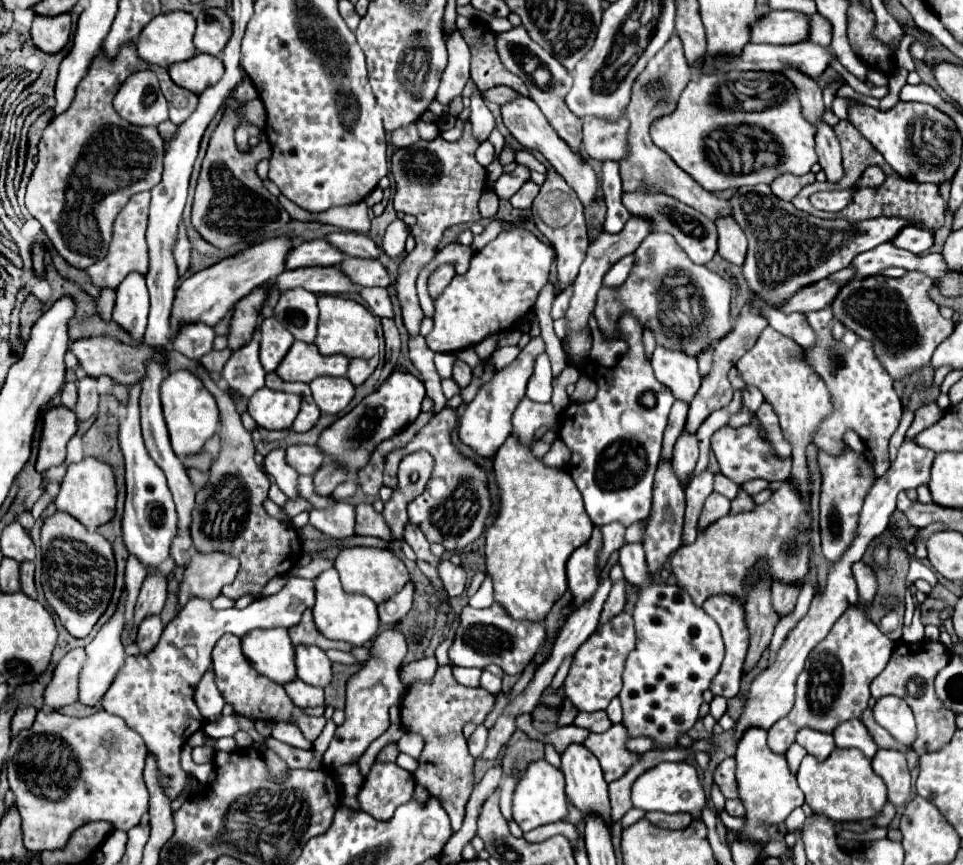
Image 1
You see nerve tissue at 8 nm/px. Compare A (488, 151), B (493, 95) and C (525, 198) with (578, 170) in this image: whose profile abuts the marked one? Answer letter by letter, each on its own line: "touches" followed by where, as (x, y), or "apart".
A: apart
B: touches (511, 101)
C: apart

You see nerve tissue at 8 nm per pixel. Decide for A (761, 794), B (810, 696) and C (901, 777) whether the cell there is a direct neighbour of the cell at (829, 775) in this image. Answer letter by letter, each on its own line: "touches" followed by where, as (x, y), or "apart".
A: touches (799, 787)
B: apart
C: touches (880, 779)

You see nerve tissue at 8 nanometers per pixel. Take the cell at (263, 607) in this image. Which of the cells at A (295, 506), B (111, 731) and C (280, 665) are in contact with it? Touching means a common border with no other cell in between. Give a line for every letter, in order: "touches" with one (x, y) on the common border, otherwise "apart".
A: apart
B: touches (128, 726)
C: touches (263, 628)

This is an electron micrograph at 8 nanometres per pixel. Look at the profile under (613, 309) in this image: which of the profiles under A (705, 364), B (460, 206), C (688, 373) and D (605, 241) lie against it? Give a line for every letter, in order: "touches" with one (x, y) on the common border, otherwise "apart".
A: touches (703, 349)
B: apart
C: touches (677, 350)
D: touches (640, 243)

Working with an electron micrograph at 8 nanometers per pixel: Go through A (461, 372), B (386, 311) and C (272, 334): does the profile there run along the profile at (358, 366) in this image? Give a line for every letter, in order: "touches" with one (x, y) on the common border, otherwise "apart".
A: apart
B: apart
C: apart

